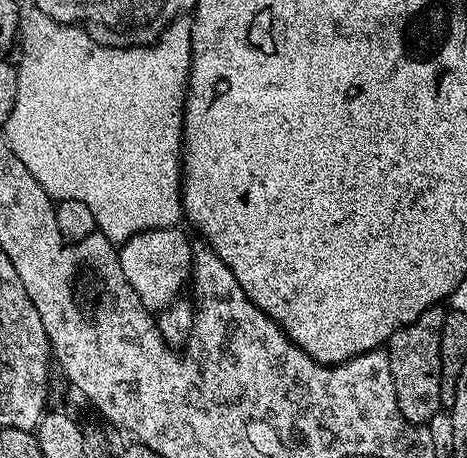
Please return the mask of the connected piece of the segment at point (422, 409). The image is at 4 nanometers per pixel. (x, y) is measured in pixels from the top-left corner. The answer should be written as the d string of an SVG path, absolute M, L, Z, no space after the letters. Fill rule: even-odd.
M440 306L428 308L419 320L398 328L386 345L390 374L394 378L394 394L398 398L398 410L406 422L417 426L427 425L434 414L441 411L442 354L440 353L440 327L445 309Z

